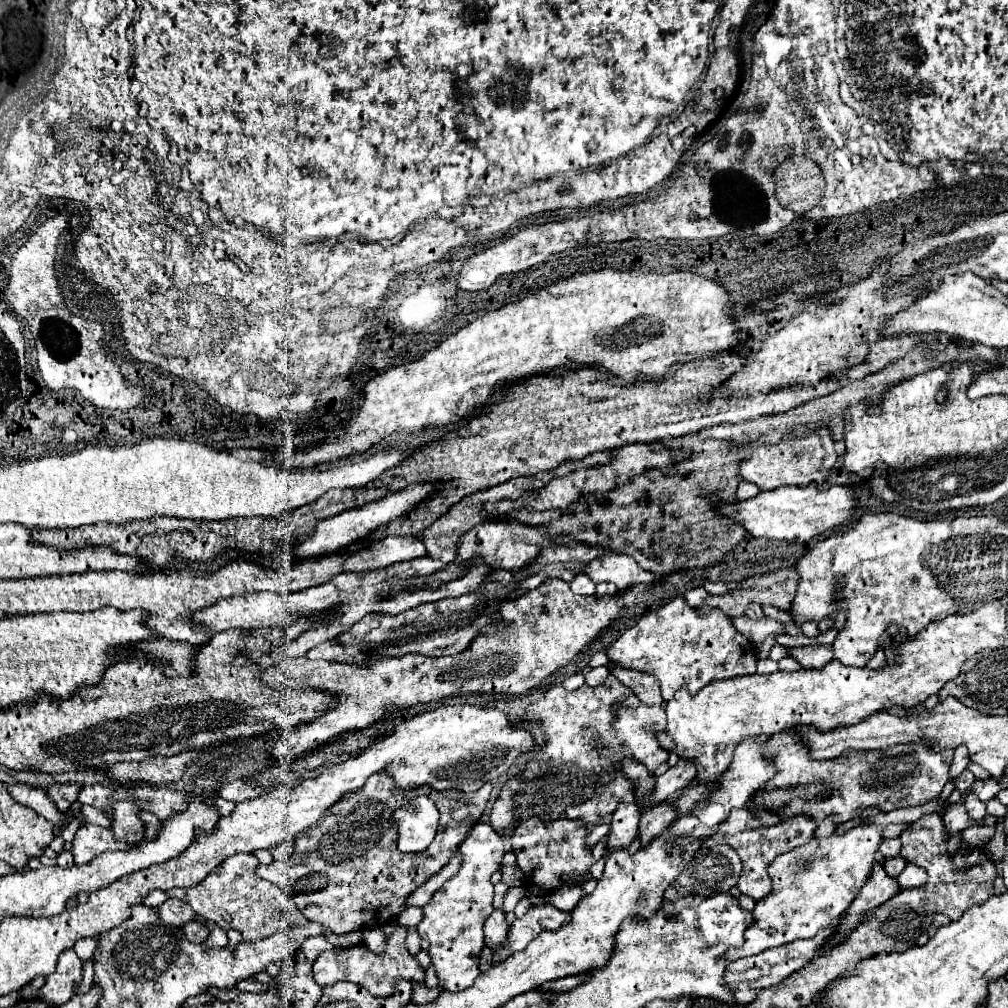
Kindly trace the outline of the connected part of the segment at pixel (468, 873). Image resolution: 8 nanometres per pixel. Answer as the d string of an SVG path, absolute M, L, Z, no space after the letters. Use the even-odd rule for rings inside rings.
M478 822L466 840L460 844L458 854L464 858L462 868L450 878L422 908L424 918L416 926L420 936L430 942L432 964L438 972L440 986L450 992L466 990L478 978L478 956L484 948L484 922L492 914L492 882L490 876L500 868L504 856L502 838L484 822Z

